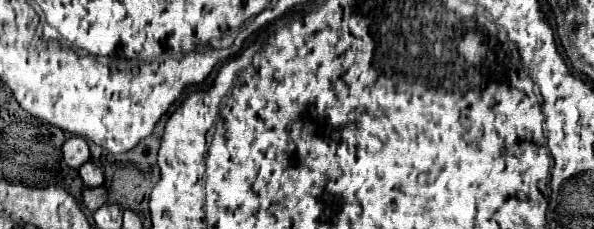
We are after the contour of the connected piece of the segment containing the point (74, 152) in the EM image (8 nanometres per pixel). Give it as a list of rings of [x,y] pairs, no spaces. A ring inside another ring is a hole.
[[[70,137],[64,145],[62,145],[62,157],[64,157],[64,163],[72,169],[78,169],[84,161],[90,159],[90,151],[88,151],[88,145],[82,137]]]

